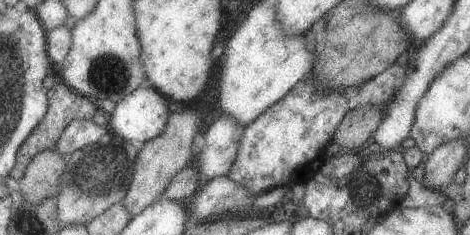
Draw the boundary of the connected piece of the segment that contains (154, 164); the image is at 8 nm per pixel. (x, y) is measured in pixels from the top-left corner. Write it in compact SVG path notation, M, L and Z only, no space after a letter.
M193 110L171 113L163 134L144 143L144 148L137 152L133 178L128 186L123 204L132 217L141 214L149 205L161 199L172 178L180 170L193 164L197 152L193 140L200 130L199 124Z

